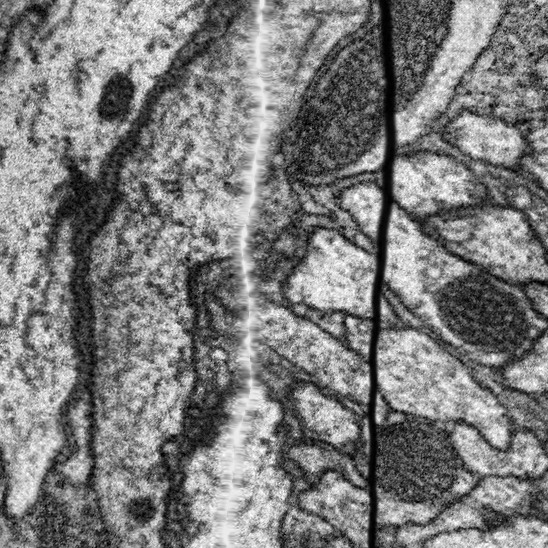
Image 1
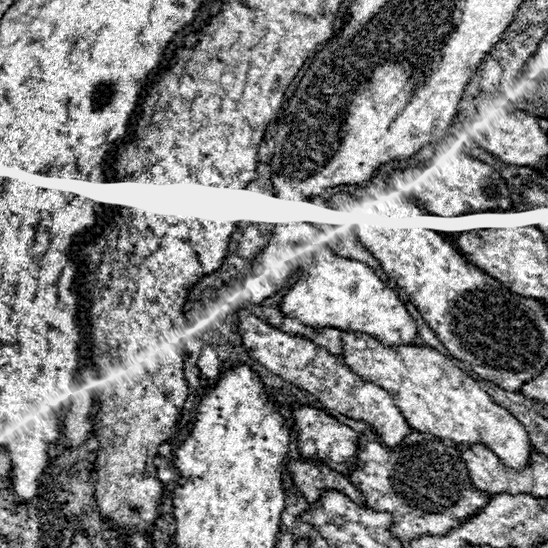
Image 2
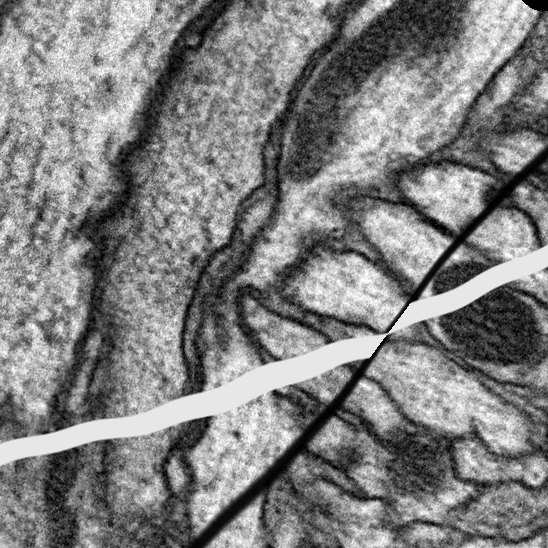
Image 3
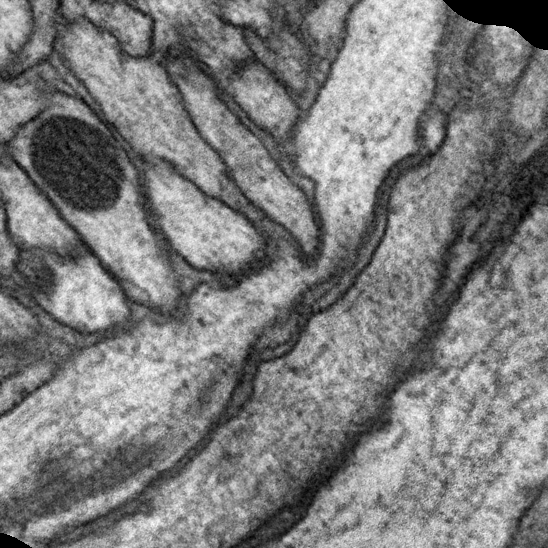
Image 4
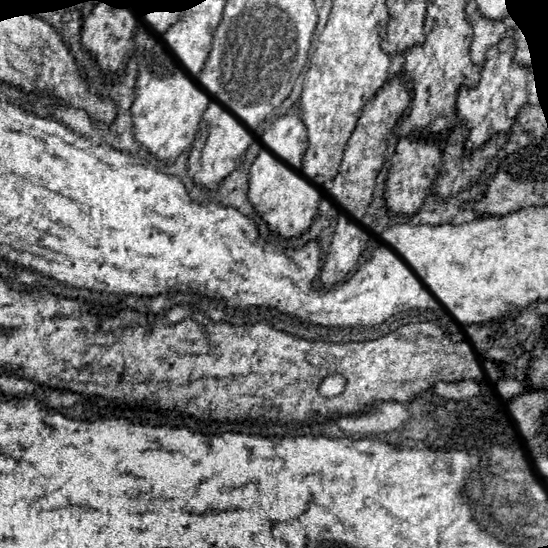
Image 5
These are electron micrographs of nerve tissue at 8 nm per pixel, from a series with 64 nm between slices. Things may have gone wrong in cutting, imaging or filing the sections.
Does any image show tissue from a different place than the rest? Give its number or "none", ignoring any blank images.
none

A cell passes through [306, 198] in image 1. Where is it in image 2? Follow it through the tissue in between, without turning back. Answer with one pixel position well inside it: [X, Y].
[392, 80]

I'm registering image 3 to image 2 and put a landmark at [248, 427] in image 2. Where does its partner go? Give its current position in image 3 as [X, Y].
[260, 436]

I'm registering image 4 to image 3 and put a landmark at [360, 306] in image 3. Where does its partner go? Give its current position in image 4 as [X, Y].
[205, 215]

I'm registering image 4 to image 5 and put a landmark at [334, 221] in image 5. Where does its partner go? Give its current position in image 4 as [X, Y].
[262, 210]

